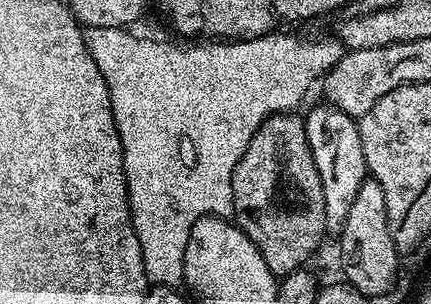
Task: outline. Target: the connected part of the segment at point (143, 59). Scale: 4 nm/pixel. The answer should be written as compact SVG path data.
M95 27L85 29L85 45L89 49L91 59L99 67L103 79L111 95L111 111L115 119L115 127L119 131L119 143L123 147L123 167L125 168L125 182L129 192L129 214L135 227L135 235L139 239L139 247L143 255L143 267L146 278L153 285L167 285L177 287L185 279L185 252L187 239L191 235L191 227L201 217L233 217L233 172L243 159L243 151L247 151L247 143L259 131L259 127L269 117L277 113L288 113L296 110L297 104L309 93L313 80L324 78L335 63L339 63L343 52L340 40L333 41L304 41L301 37L292 37L289 33L274 31L266 37L253 37L250 41L230 40L228 43L181 43L172 45L169 41L148 41L145 37L136 37L129 29L104 29Z

